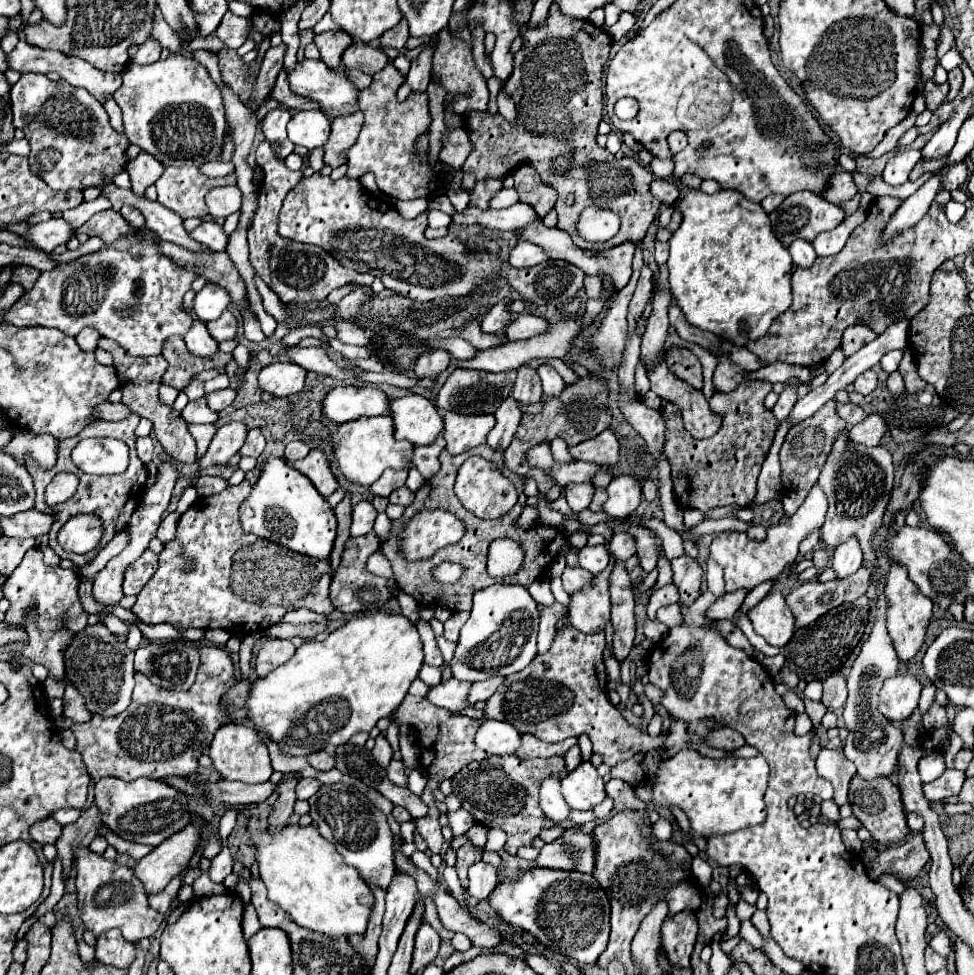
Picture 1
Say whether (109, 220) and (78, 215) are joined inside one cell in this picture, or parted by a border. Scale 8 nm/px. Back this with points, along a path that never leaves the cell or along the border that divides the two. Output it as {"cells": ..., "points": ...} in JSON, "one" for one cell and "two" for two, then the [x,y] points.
{"cells":"two","points":[[75,230],[80,228],[96,213],[111,208]]}

